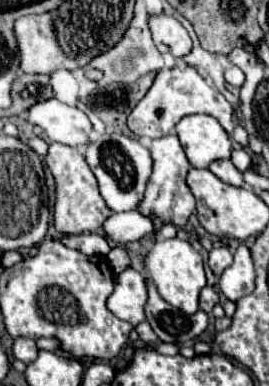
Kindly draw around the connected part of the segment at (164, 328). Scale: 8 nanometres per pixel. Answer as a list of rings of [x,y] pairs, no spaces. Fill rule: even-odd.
[[[147,280],[145,318],[161,342],[171,342],[179,346],[193,342],[207,328],[209,320],[203,310],[195,312],[193,316],[187,316],[179,308],[165,302],[151,280]]]

